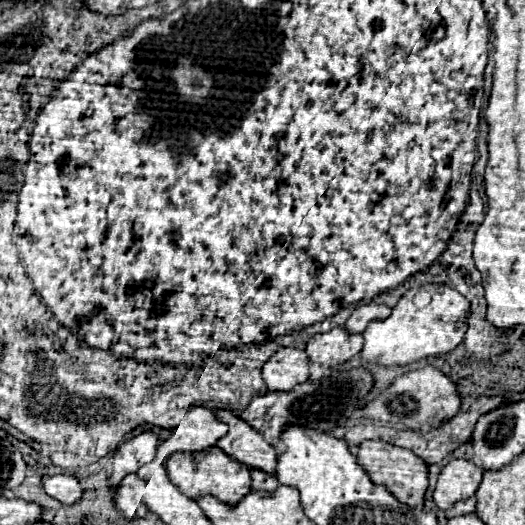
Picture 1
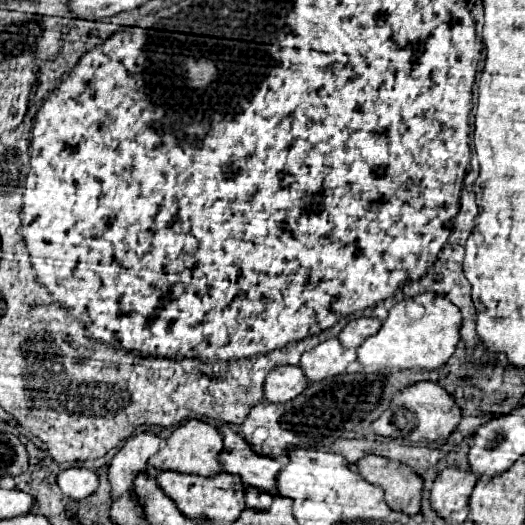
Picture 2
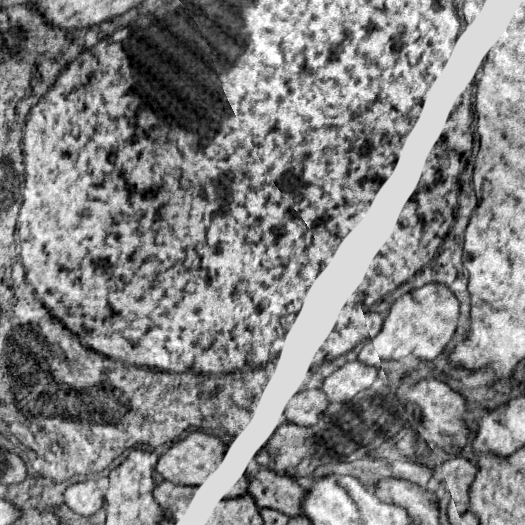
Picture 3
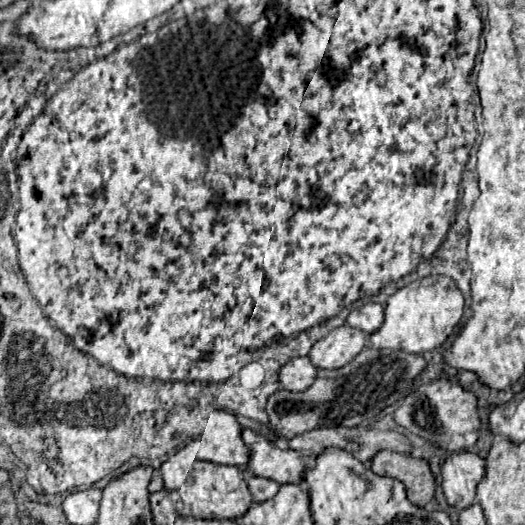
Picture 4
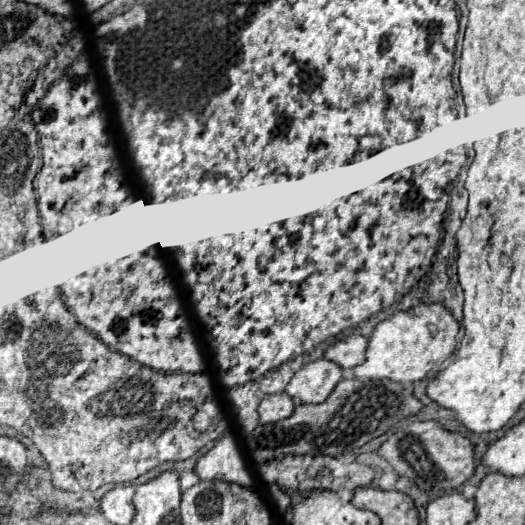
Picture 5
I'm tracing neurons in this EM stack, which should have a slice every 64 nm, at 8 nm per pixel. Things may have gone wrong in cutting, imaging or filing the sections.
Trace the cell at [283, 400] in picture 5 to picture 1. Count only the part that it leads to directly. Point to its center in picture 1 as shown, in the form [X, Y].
[289, 367]

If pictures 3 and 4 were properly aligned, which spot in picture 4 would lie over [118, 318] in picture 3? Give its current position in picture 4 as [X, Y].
[118, 327]

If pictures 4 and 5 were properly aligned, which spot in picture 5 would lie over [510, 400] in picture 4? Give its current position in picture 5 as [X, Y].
[500, 437]

